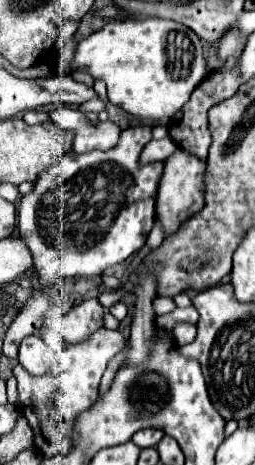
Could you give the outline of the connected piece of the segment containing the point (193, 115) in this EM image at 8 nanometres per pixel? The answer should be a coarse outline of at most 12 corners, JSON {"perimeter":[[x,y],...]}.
{"perimeter":[[237,70],[213,72],[169,124],[179,148],[207,158],[207,112],[239,88]]}

